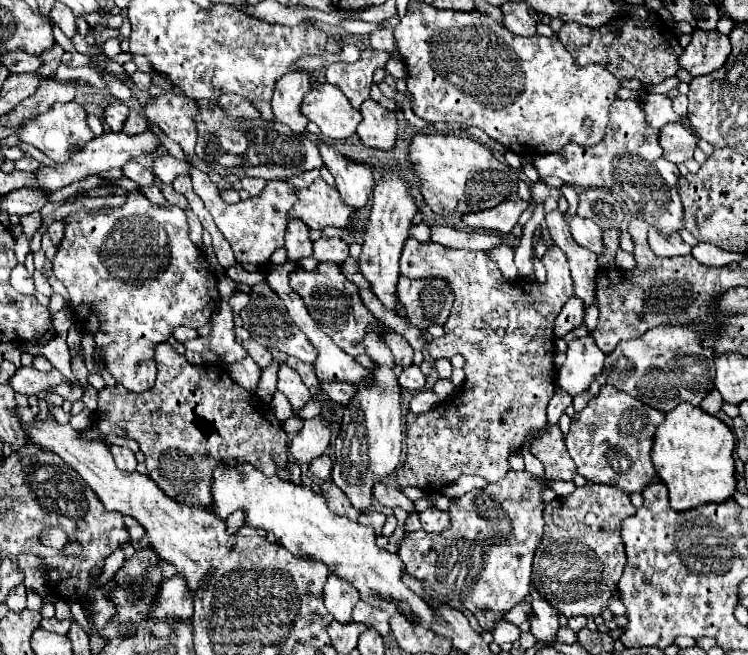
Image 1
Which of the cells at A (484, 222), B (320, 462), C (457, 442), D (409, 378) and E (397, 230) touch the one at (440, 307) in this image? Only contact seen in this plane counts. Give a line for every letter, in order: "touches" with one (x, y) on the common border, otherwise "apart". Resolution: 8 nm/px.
A: apart
B: apart
C: touches (438, 279)
D: apart
E: touches (396, 289)

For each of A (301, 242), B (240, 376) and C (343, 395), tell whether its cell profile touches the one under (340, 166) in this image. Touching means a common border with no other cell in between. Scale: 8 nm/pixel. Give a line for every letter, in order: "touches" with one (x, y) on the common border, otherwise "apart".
A: apart
B: apart
C: apart

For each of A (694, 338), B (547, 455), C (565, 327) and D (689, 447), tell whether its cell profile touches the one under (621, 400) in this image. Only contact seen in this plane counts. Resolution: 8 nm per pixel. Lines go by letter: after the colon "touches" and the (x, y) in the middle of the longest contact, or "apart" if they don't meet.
A: touches (635, 397)
B: touches (569, 455)
C: apart
D: touches (651, 447)

